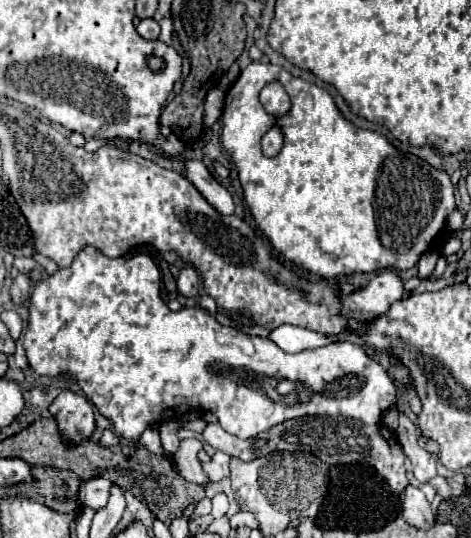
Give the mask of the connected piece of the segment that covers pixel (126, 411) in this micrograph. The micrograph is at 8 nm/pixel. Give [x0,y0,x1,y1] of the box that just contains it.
[24,248,394,440]

